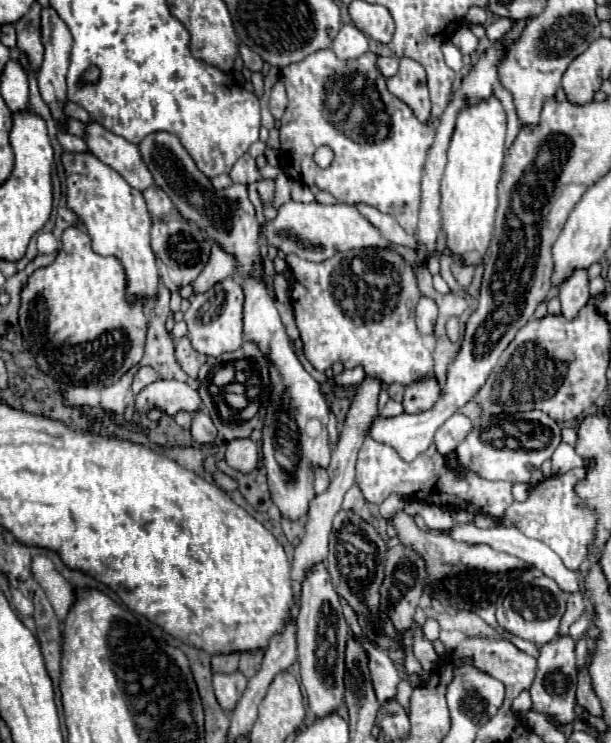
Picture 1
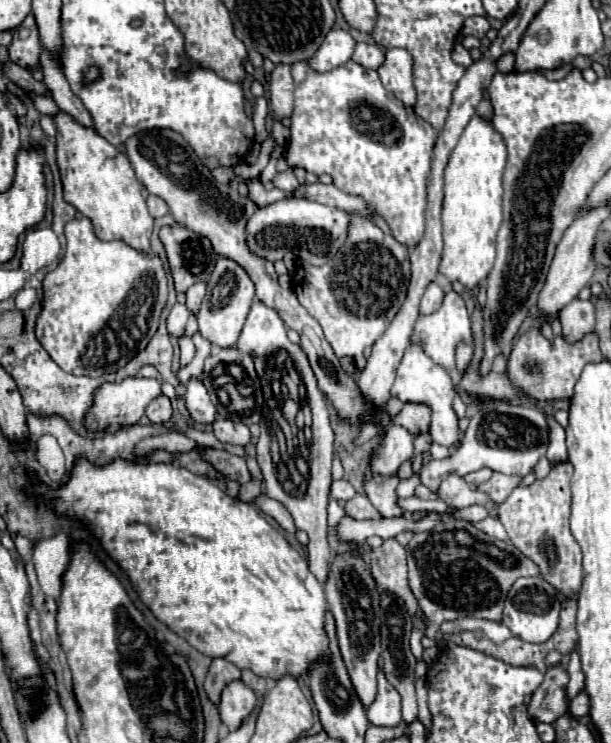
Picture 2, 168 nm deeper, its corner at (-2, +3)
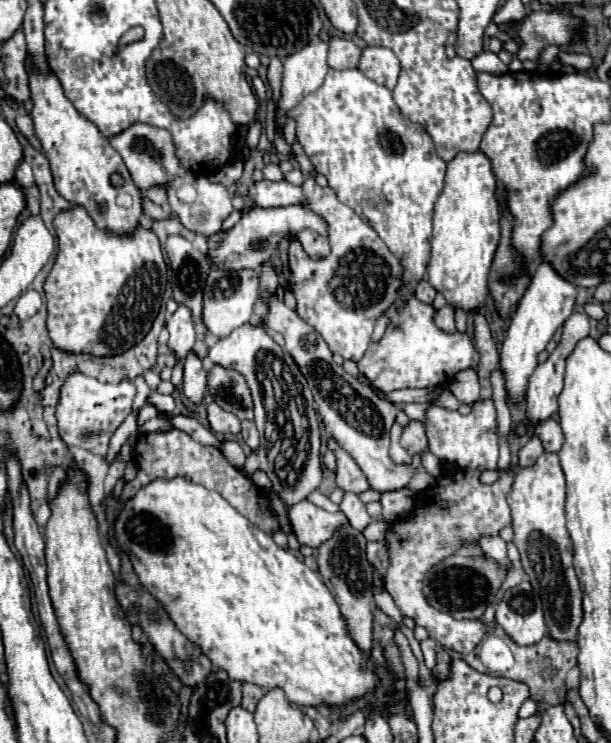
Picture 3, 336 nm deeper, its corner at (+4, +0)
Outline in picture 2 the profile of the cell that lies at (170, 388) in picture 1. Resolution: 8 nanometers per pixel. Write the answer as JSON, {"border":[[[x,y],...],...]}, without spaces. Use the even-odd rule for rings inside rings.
{"border":[[[126,378],[122,382],[114,382],[114,384],[104,384],[94,398],[94,406],[88,412],[88,428],[90,430],[104,430],[108,426],[128,426],[128,424],[136,424],[146,406],[154,400],[162,396],[162,382],[154,380],[154,378]]]}

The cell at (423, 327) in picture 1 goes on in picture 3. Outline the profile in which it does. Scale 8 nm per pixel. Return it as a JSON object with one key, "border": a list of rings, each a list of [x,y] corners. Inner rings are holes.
{"border":[[[422,279],[416,287],[416,297],[422,301],[422,303],[432,303],[434,297],[436,297],[436,289],[428,283],[428,279]]]}

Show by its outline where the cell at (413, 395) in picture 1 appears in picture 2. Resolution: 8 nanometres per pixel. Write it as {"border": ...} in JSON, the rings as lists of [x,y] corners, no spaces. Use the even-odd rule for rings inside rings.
{"border":[[[406,402],[400,414],[392,418],[392,424],[406,428],[410,434],[426,432],[430,426],[430,408],[426,408],[426,404]]]}

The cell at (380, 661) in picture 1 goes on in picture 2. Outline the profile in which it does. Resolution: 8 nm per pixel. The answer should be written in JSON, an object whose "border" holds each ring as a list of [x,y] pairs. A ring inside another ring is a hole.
{"border":[[[380,668],[380,672],[378,672],[378,694],[376,694],[376,700],[366,710],[370,724],[374,724],[374,726],[396,726],[402,720],[400,708],[402,708],[402,696],[398,696],[398,692],[394,692],[394,686],[386,680],[386,674]]]}

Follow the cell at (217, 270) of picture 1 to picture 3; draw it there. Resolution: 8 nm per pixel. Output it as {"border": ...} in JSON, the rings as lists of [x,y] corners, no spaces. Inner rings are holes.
{"border":[[[180,305],[176,313],[172,313],[172,317],[166,321],[166,329],[170,333],[168,349],[176,359],[184,359],[186,353],[194,347],[194,321],[190,309]]]}

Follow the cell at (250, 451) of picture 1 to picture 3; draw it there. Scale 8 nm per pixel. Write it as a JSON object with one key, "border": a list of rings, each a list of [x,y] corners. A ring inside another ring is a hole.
{"border":[[[216,403],[208,405],[208,421],[218,435],[226,435],[226,433],[236,435],[240,431],[240,419],[236,419],[236,415],[224,411],[222,407],[216,407]]]}

